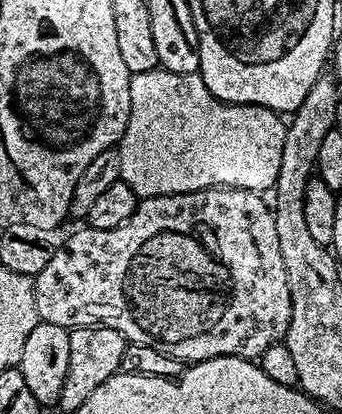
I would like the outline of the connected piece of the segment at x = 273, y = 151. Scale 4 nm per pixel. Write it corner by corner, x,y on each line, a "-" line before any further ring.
160,68
132,75
129,123
121,135
119,153
120,181
133,187
139,196
154,198
160,194
186,194
210,190
213,186
234,186
240,190
272,191
277,184
279,164
283,160
286,123
282,115
266,106
239,106
220,102
210,92
200,73
176,74

